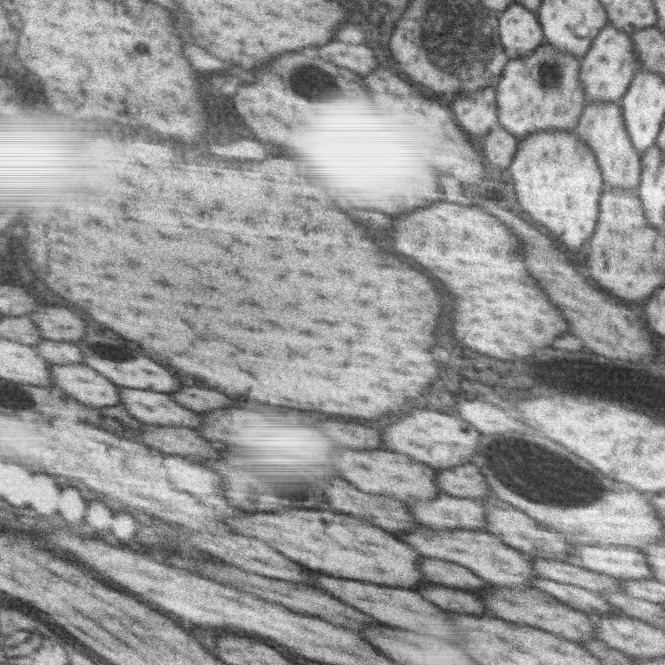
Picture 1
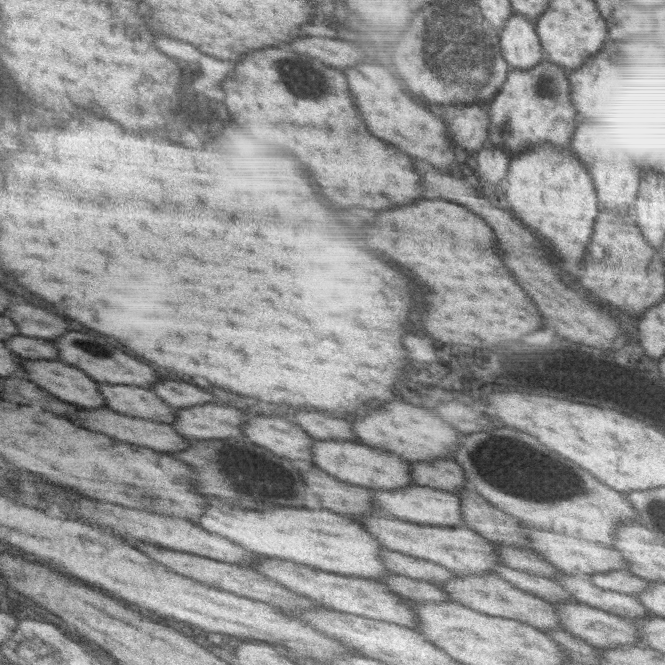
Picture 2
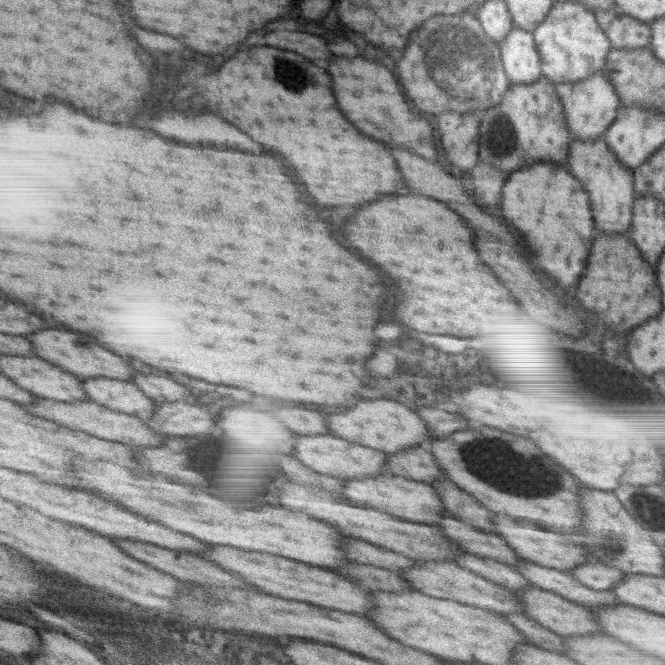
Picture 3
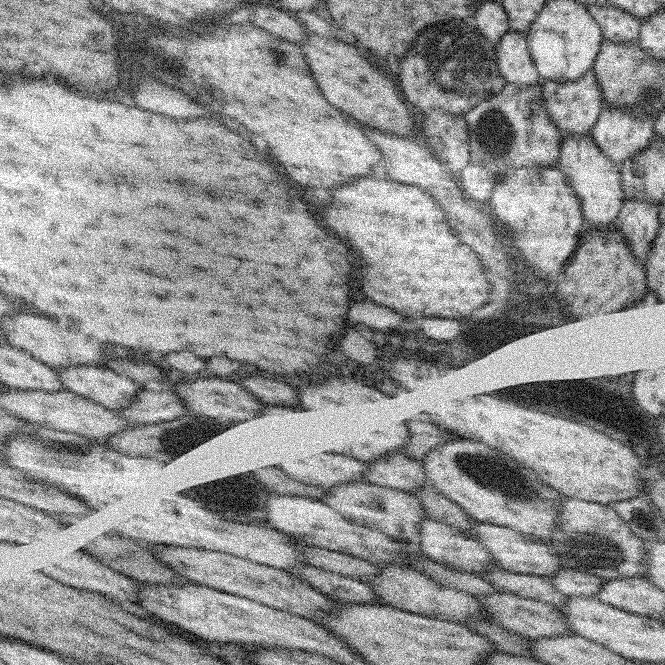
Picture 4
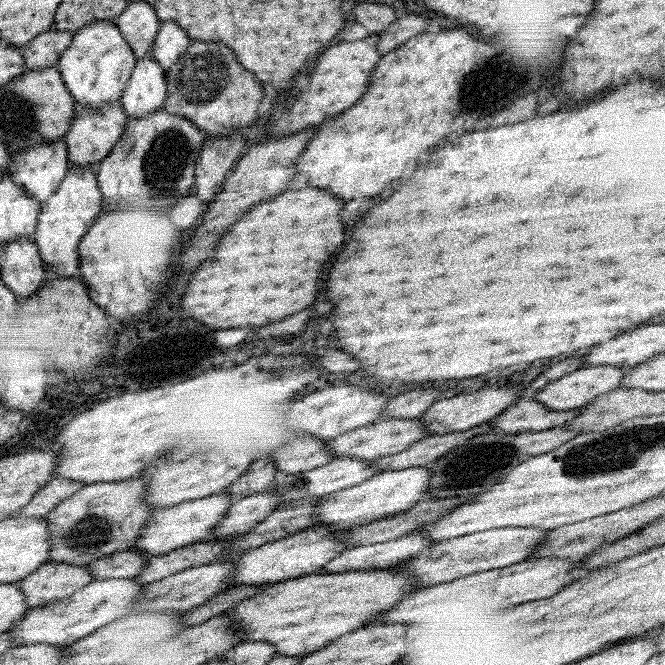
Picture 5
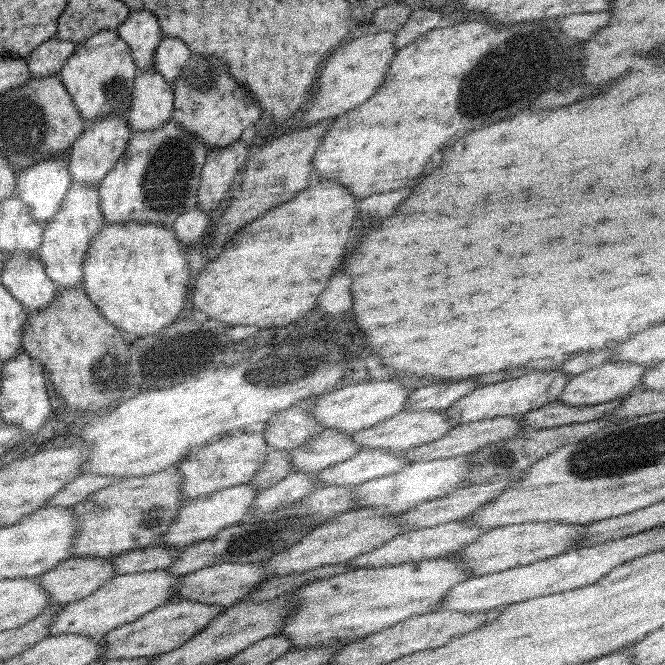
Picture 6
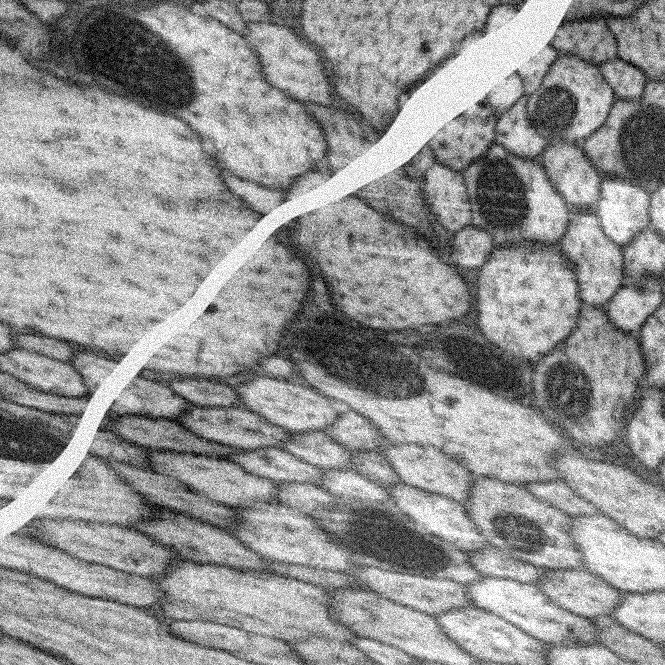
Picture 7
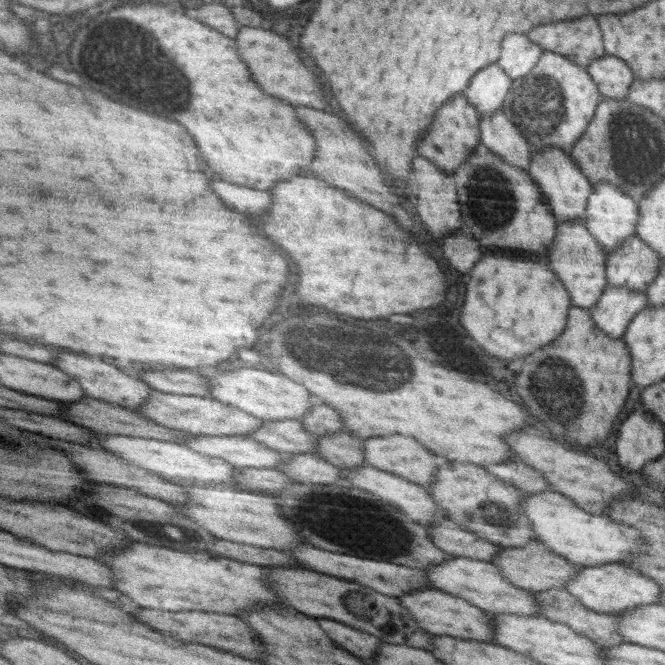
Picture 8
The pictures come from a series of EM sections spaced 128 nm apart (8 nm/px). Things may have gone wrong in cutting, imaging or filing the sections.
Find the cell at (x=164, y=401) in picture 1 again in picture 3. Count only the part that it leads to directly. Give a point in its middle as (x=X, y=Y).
(x=123, y=396)

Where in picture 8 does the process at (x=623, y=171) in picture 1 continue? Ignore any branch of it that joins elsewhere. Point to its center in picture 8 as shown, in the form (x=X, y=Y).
(x=582, y=263)

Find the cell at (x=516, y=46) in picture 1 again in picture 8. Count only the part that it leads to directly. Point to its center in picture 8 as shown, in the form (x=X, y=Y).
(x=501, y=135)

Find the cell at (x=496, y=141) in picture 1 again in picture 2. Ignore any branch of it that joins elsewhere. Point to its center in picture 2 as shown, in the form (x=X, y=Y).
(x=494, y=164)

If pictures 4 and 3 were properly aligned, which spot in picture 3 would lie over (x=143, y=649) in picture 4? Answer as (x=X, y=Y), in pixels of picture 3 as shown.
(x=139, y=636)

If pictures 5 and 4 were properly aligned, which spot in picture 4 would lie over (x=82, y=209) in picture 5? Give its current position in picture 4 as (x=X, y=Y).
(x=574, y=187)

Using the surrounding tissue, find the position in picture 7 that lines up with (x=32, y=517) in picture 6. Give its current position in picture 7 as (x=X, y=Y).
(x=649, y=535)

